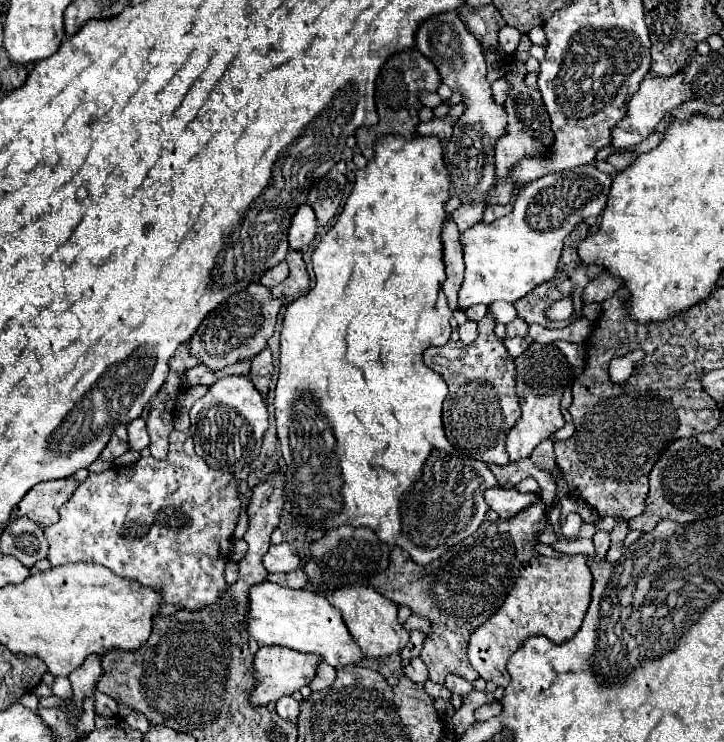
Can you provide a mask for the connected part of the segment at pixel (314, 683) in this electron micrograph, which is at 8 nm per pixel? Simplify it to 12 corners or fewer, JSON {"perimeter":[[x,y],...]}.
{"perimeter":[[321,662],[311,690],[323,690],[335,680],[335,668]]}

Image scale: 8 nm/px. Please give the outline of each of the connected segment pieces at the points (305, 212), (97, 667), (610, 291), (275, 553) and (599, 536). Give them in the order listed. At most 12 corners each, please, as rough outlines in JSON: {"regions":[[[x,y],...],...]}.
{"regions":[[[301,204],[289,228],[291,250],[307,250],[317,234],[317,218]],[[89,656],[69,676],[71,700],[83,712],[83,698],[93,694],[101,676],[101,656]],[[599,274],[587,284],[583,302],[603,302],[623,280]],[[291,544],[269,548],[263,566],[269,574],[287,574],[301,566]],[[595,532],[595,562],[603,562],[609,532]]]}

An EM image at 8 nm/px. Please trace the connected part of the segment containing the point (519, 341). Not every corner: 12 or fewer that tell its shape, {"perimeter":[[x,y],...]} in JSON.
{"perimeter":[[505,338],[511,358],[527,350],[525,338]]}

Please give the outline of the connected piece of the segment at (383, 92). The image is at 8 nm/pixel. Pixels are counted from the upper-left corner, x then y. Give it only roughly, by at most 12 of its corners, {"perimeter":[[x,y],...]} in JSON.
{"perimeter":[[417,48],[395,52],[375,80],[379,124],[355,132],[367,160],[385,134],[415,136],[419,90],[441,86]]}

